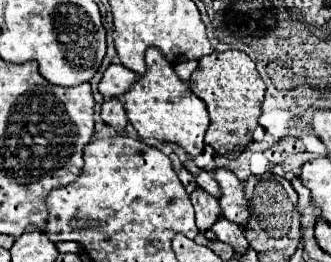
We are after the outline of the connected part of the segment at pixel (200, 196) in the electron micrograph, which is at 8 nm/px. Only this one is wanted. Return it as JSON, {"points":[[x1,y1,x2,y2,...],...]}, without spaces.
{"points":[[196,188,192,194,192,204,194,204,194,210,196,210,196,226,198,230,210,238,210,240,216,240,216,234,210,230,212,224,222,216,222,210,220,210,220,204,218,204,218,198,210,196,206,190,202,188]]}

